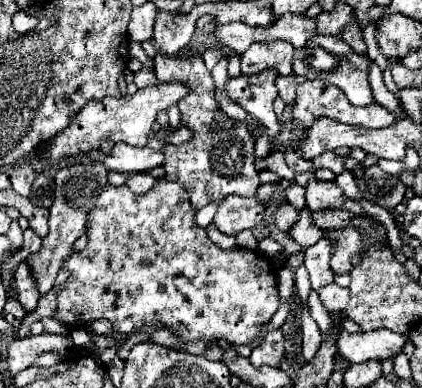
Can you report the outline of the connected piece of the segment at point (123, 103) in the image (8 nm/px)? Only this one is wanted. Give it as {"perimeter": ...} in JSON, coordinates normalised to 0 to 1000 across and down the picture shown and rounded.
{"perimeter":[[[391,209],[391,214],[367,214],[358,224],[329,229],[320,245],[291,245],[291,250],[254,250],[244,260],[216,260],[206,265],[182,302],[173,307],[173,317],[145,338],[145,348],[130,348],[116,363],[116,389],[102,399],[111,410],[140,415],[159,399],[182,399],[197,389],[216,389],[225,379],[235,379],[235,363],[258,353],[268,363],[296,363],[306,374],[348,374],[353,348],[358,348],[358,327],[367,317],[367,302],[377,286],[400,281],[405,271],[419,271],[434,250],[443,250],[457,229],[443,214],[429,209]]]}

